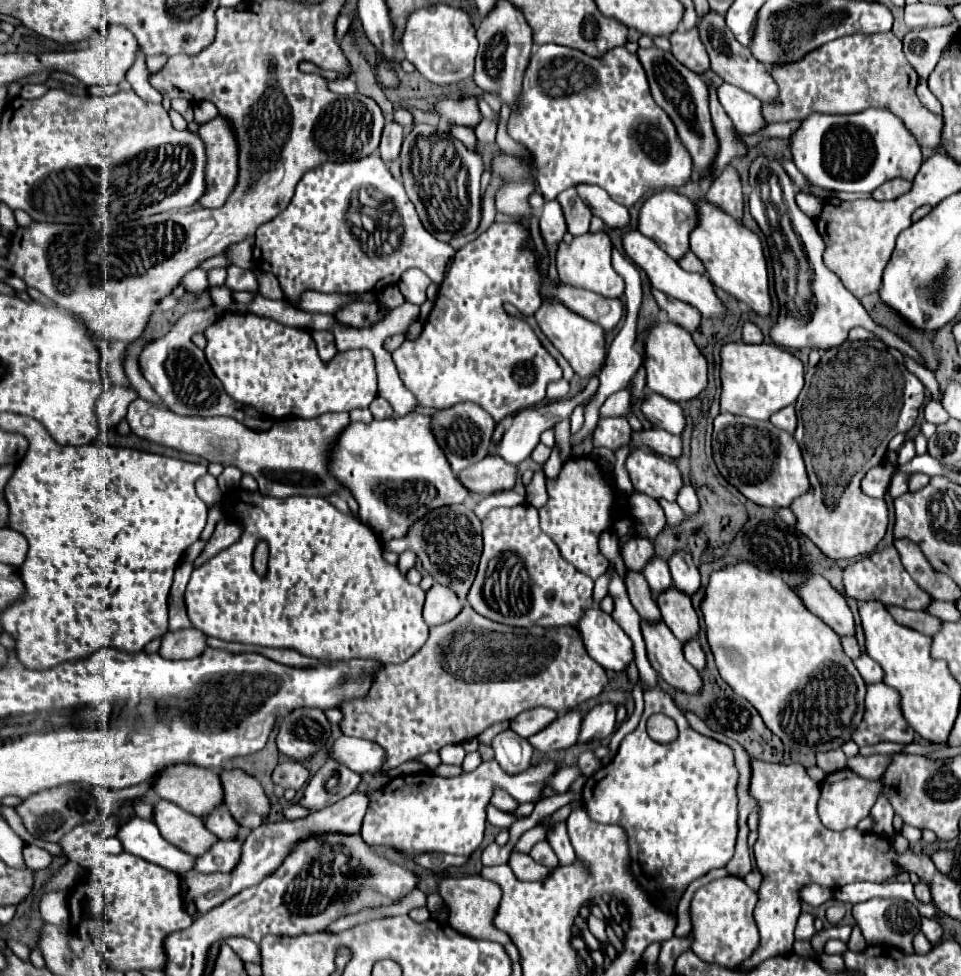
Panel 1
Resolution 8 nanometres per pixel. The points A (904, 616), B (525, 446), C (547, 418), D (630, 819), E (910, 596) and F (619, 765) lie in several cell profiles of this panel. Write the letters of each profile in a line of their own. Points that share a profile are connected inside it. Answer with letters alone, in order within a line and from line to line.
A
B C
D F
E

